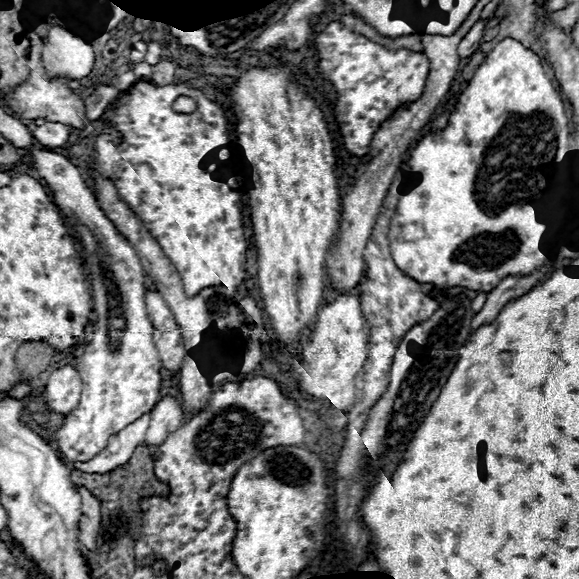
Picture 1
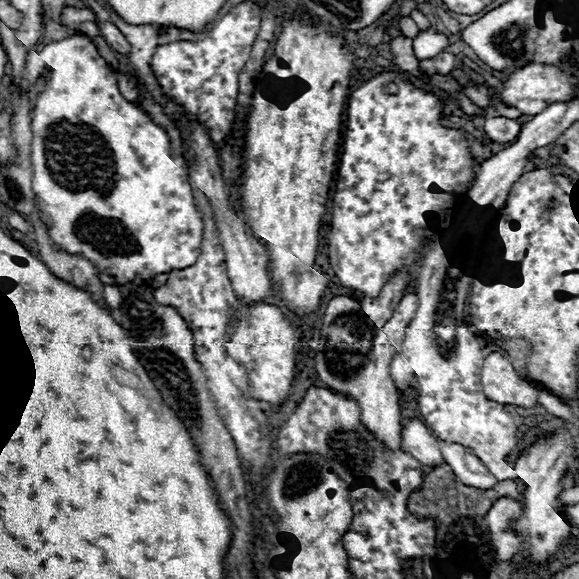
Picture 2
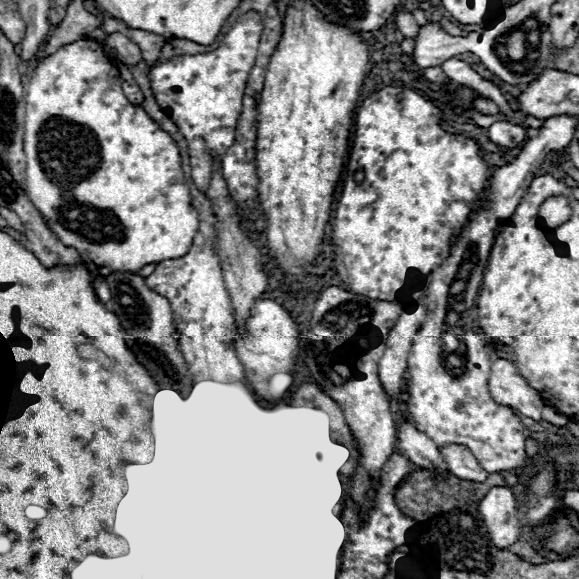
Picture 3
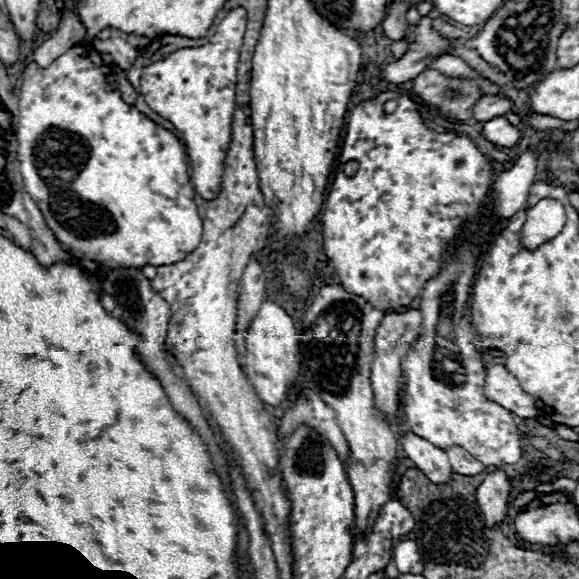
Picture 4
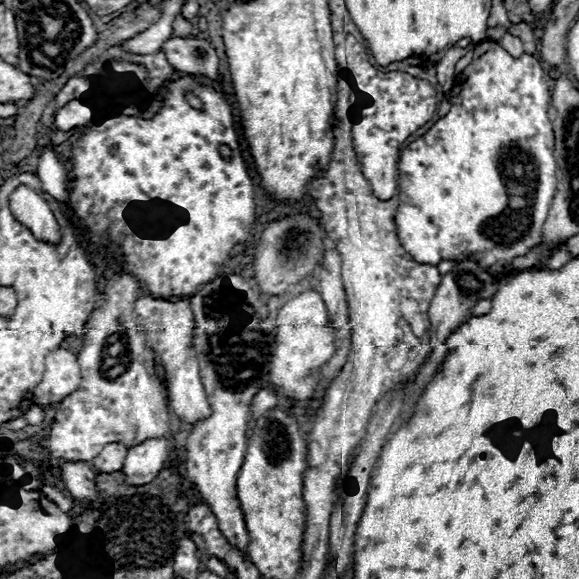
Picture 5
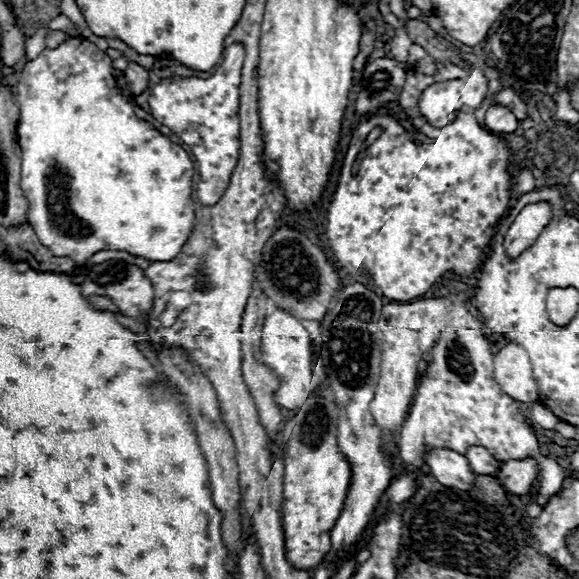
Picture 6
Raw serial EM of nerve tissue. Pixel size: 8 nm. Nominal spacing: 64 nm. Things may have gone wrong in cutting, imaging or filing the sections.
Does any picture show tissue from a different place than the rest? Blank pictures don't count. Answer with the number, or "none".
none

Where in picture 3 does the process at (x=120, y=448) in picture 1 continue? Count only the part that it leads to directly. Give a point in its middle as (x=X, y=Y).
(x=460, y=462)

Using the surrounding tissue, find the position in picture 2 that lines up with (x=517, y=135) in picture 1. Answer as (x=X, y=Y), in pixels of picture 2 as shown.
(x=82, y=135)

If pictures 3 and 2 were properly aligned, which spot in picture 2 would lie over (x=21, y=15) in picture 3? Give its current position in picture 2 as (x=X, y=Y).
(x=13, y=8)

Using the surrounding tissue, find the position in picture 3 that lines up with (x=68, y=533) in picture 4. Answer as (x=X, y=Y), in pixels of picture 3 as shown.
(x=83, y=550)

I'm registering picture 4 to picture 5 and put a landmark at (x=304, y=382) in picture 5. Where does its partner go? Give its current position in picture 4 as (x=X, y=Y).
(x=276, y=390)

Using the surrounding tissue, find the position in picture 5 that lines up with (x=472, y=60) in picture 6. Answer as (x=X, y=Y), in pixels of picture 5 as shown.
(x=102, y=34)

